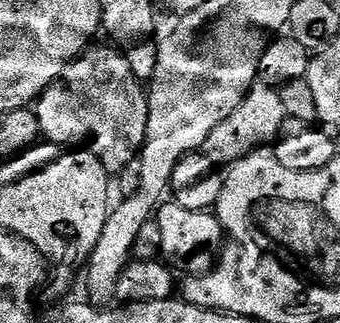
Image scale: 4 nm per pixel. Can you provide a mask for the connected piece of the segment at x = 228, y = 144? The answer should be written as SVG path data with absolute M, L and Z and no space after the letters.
M256 83L251 86L251 90L239 104L237 111L233 111L233 115L229 115L229 119L225 119L225 123L216 127L213 135L209 135L209 139L203 144L202 152L206 153L207 158L215 166L230 167L250 153L270 146L278 138L281 127L287 118L285 103L281 103L279 89L274 85Z

